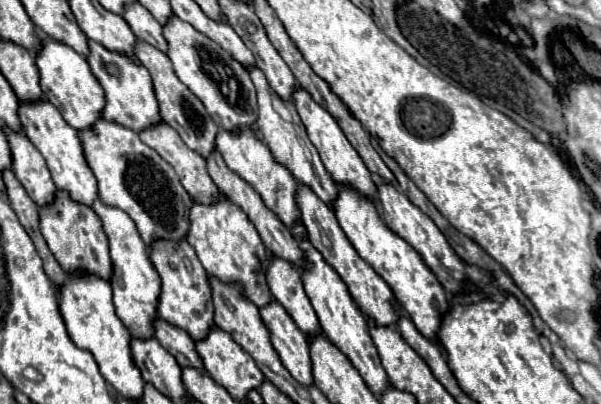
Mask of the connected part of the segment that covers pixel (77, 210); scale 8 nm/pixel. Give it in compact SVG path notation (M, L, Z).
M57 191L51 203L39 205L39 227L41 233L63 267L65 273L73 269L85 269L87 273L95 273L103 279L111 277L111 259L109 259L109 245L107 245L107 235L103 233L101 221L95 215L95 211L83 203L75 203L67 191Z

